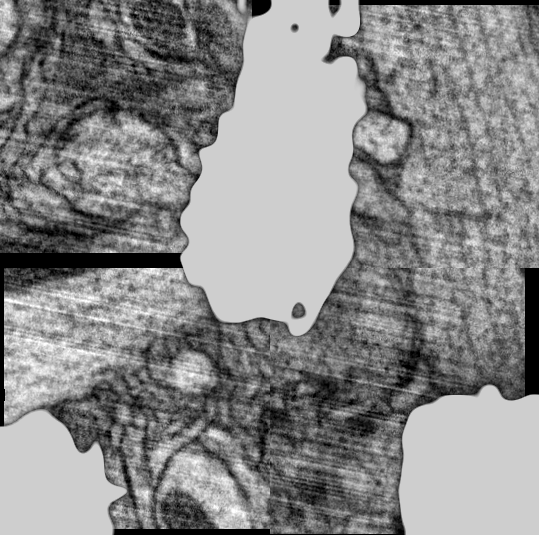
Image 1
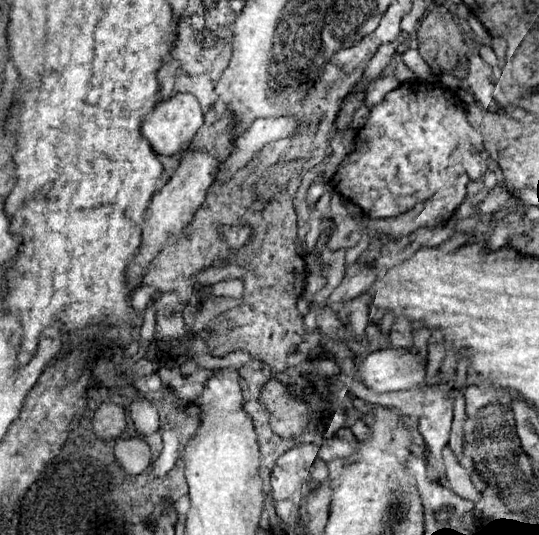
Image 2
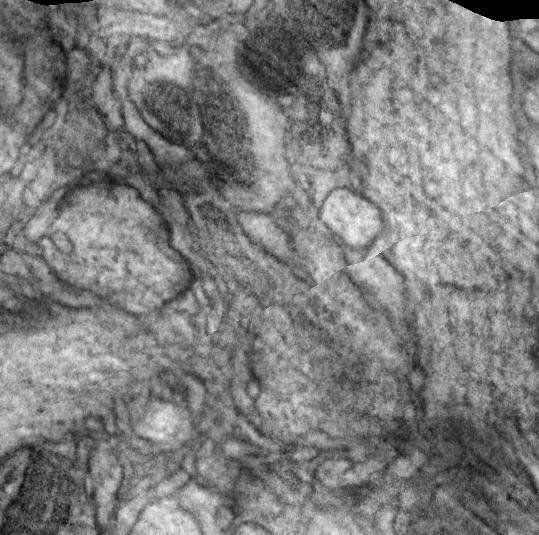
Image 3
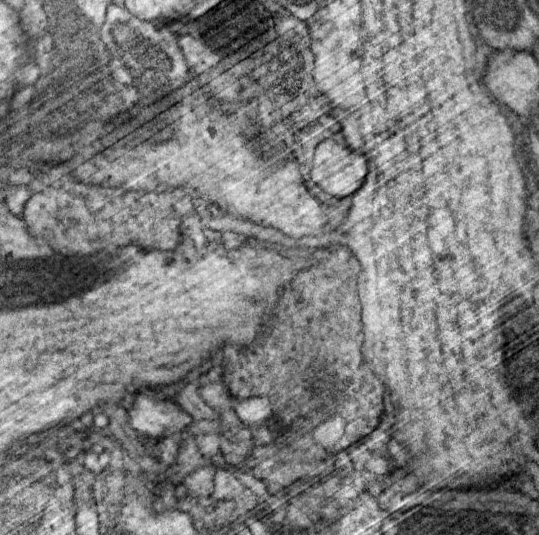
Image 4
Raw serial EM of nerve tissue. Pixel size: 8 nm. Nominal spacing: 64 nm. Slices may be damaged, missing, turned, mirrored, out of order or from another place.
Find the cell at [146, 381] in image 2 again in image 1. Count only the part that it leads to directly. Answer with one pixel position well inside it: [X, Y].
[400, 399]

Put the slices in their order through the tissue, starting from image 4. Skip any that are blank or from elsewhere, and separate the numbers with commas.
4, 1, 3, 2

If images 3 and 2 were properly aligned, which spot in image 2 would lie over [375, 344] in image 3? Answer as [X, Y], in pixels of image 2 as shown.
[180, 264]

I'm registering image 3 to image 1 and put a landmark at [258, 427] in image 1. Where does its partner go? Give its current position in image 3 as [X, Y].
[233, 489]

